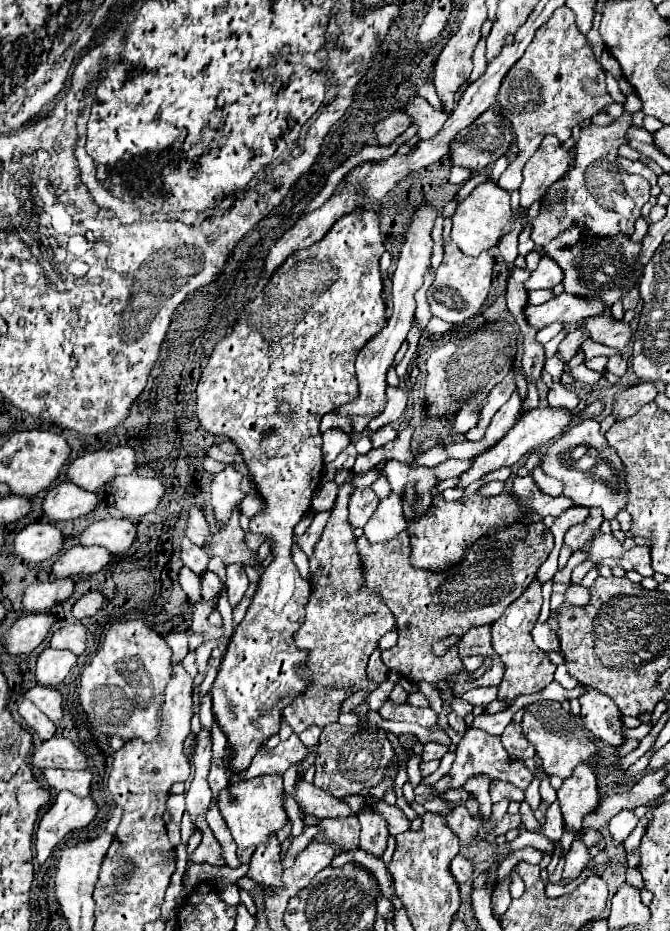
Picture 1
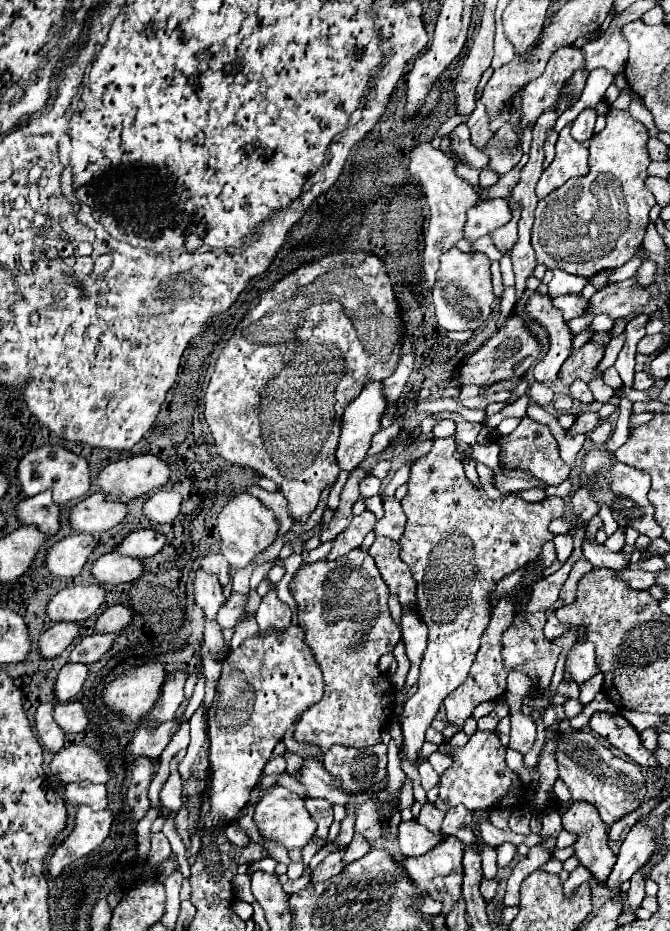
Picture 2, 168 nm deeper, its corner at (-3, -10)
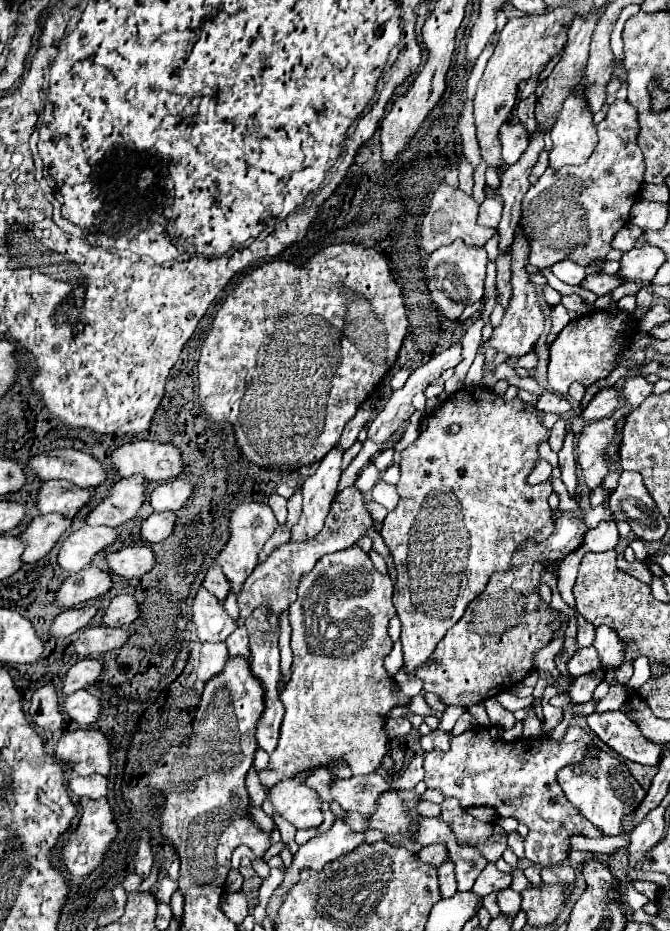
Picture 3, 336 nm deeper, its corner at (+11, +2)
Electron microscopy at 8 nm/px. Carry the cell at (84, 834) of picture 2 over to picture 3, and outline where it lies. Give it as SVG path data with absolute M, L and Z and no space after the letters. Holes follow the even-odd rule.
M80 798L80 810L82 810L80 824L70 834L70 840L62 848L64 850L64 862L60 866L64 866L74 876L90 876L90 872L94 872L104 862L106 852L110 850L110 844L114 842L114 838L118 834L118 826L116 826L112 808L110 808L106 798L98 798L98 800Z

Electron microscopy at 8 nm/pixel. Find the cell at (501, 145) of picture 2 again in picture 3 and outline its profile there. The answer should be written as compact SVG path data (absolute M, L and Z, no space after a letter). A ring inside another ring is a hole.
M506 122L500 128L500 142L502 142L502 158L508 166L516 164L522 156L522 152L528 146L528 132L522 124L510 124Z

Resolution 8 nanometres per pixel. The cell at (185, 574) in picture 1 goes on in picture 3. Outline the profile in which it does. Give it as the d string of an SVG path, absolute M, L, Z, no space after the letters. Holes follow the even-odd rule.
M202 644L202 654L200 654L200 666L198 666L198 680L206 684L214 674L220 674L228 662L228 650L226 644Z

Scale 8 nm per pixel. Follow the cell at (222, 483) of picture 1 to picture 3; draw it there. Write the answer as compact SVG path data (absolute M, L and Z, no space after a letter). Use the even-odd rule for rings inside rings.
M250 502L250 504L240 504L232 516L230 516L230 540L226 544L226 548L218 554L216 562L222 566L228 582L232 584L232 590L238 594L238 590L242 590L242 584L246 582L246 578L252 574L252 570L258 564L258 554L262 550L262 546L266 544L266 540L274 534L278 522L272 514L272 510L266 504L258 504L258 502Z

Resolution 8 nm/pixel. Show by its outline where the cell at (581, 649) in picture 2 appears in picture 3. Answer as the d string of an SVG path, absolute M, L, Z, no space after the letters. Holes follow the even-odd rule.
M592 646L576 652L574 658L570 658L570 662L568 662L568 672L574 674L574 676L584 674L584 672L588 674L588 672L594 672L594 670L604 670L604 666L602 666L602 662L600 662L600 658L598 658L598 654Z

